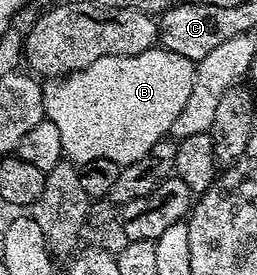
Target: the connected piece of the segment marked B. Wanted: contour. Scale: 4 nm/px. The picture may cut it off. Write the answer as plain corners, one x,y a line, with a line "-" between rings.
152,48
128,58
106,55
84,70
44,81
43,112
46,121
57,124
57,132
61,132
61,148
72,163
113,160
122,168
150,154
156,144
168,137
171,125
177,116
181,116
181,108
185,108
189,101
189,92
193,92
194,75
194,62
162,48

